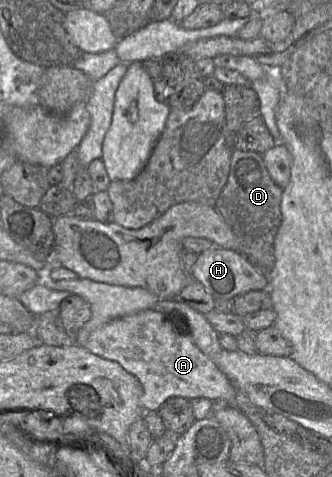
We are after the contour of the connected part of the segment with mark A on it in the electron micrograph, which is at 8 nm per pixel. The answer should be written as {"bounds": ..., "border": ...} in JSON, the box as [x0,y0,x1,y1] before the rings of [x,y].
{"bounds":[84,310,237,411],"border":[[[141,310],[114,319],[96,329],[84,346],[91,353],[118,362],[142,385],[141,404],[145,411],[158,411],[171,397],[225,400],[234,405],[237,389],[215,362],[193,342],[192,331],[182,332],[166,321],[161,312]]]}

